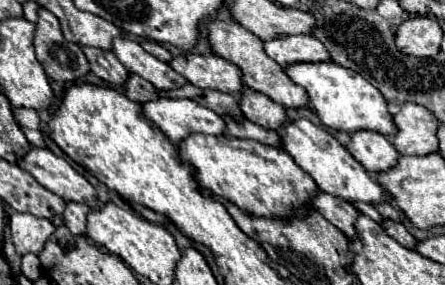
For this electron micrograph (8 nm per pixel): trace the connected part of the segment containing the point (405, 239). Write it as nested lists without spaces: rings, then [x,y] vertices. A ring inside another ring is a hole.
[[[382,218],[382,230],[384,230],[390,238],[394,238],[396,242],[400,242],[400,244],[406,246],[406,248],[410,248],[412,244],[416,244],[416,240],[410,236],[410,232],[408,232],[400,222],[394,222],[394,220],[390,220],[390,218]]]

